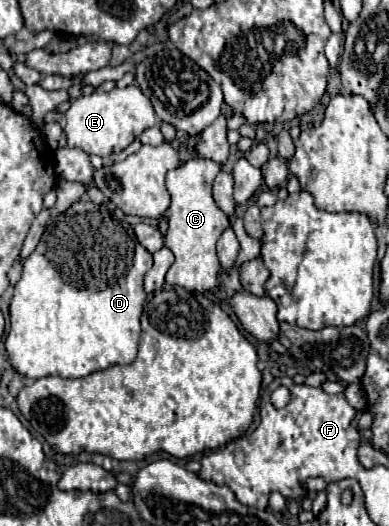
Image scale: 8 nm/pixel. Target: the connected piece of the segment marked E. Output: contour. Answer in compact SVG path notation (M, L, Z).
M139 86L115 88L111 92L93 92L91 96L81 96L73 100L71 108L65 112L65 134L69 148L79 148L87 154L109 156L123 152L145 128L157 124L157 114L141 92Z

